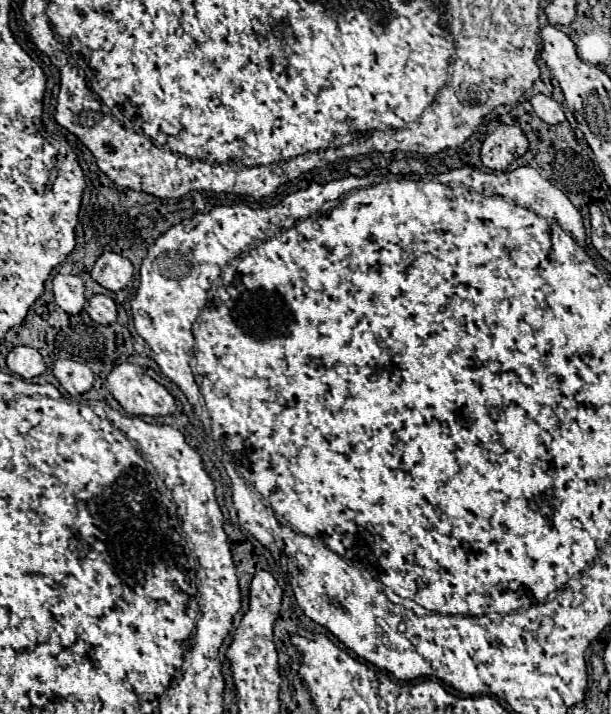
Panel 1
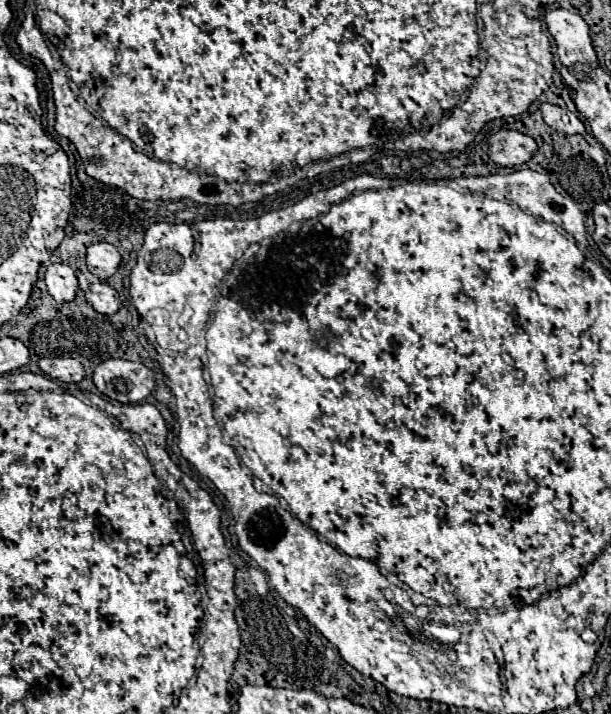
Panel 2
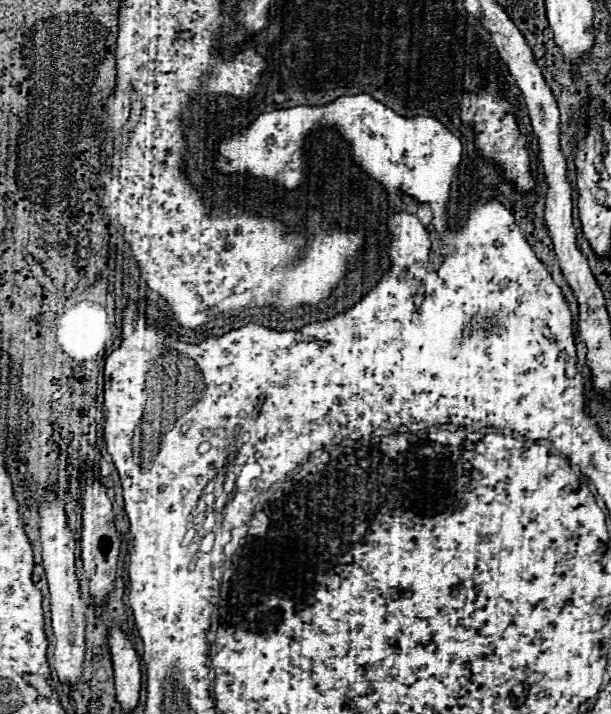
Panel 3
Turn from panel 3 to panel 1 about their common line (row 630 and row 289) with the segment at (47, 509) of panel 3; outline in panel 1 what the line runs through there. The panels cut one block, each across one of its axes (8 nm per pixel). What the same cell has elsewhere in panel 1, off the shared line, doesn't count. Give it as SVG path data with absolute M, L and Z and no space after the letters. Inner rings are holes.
M54 276L54 300L56 304L68 314L80 314L86 296L84 296L84 282L78 276Z

